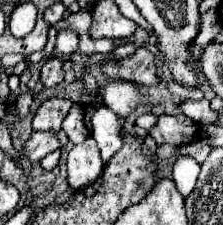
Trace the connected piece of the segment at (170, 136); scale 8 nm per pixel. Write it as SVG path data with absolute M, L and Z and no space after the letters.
M161 115L149 135L155 139L157 145L187 145L187 141L197 139L197 125L189 117L175 117L175 115Z

